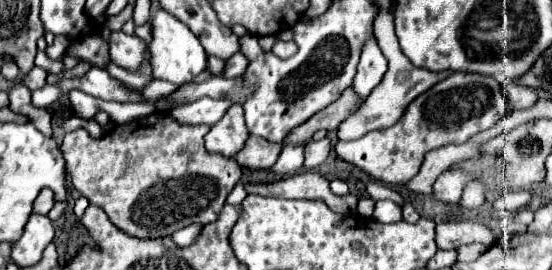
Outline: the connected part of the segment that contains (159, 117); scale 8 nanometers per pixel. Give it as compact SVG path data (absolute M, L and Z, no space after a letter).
M155 112L151 116L115 126L101 140L93 140L85 130L73 130L65 136L61 152L75 190L85 196L89 204L101 206L117 228L137 238L163 238L195 222L213 222L219 216L227 194L241 178L241 168L233 158L207 152L203 140L209 130L211 126L207 124L179 124L177 120L171 120L169 114L163 116L163 112Z

